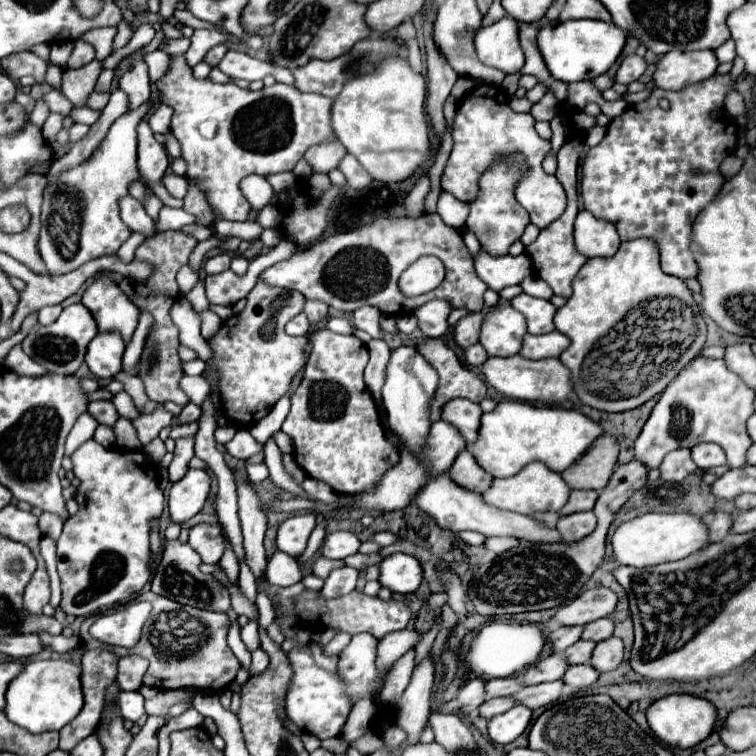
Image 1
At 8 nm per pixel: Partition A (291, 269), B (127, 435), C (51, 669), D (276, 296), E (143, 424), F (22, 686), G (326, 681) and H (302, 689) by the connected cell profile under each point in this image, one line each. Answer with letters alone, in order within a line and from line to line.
A
B
C F
D
E
G H

